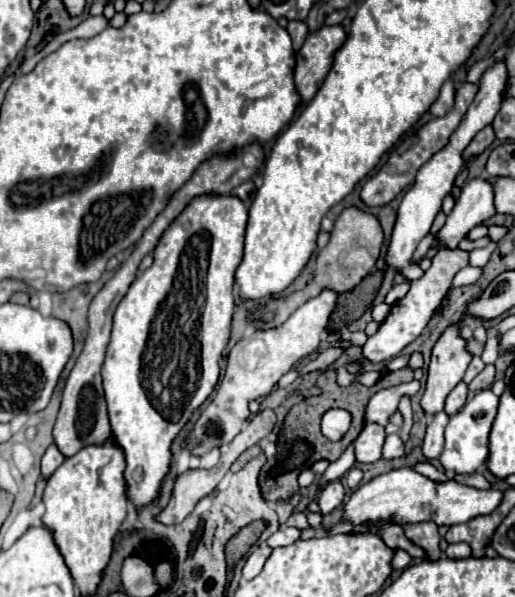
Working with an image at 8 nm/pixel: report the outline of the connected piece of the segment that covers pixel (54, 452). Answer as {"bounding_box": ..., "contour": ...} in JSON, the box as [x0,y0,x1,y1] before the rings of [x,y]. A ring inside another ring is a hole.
{"bounding_box":[42,443,66,477],"contour":[[[52,443],[42,457],[42,477],[50,477],[64,463],[64,459],[66,457],[60,453],[60,449]]]}

